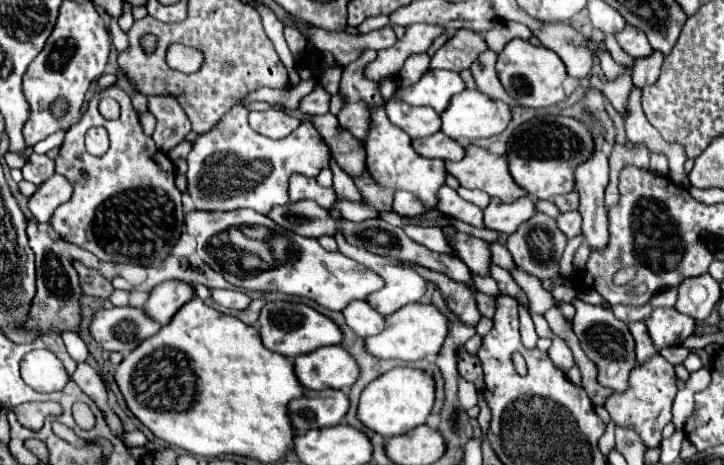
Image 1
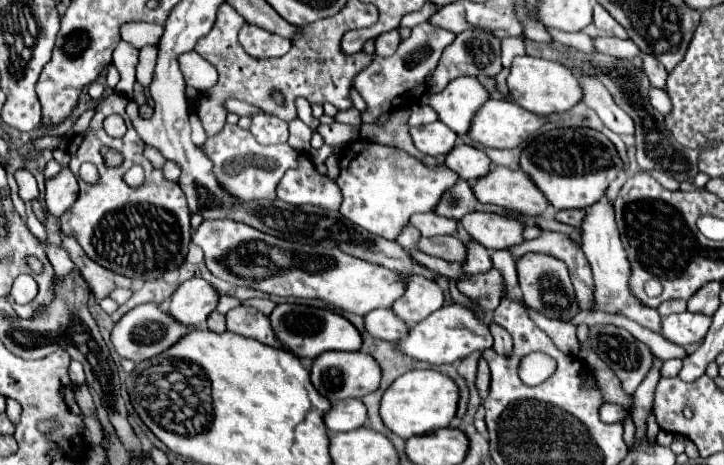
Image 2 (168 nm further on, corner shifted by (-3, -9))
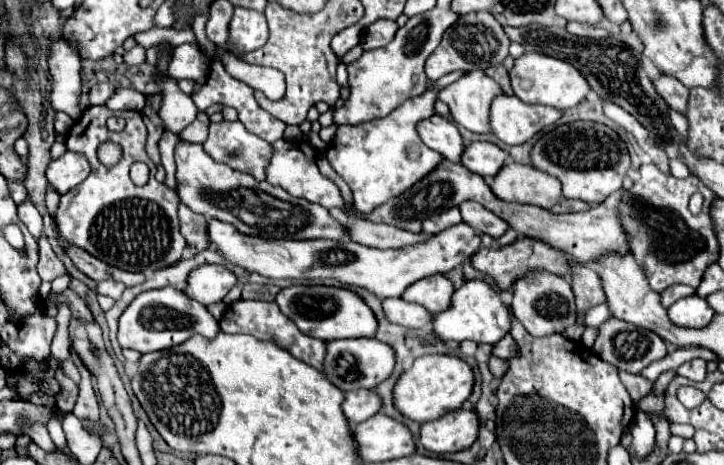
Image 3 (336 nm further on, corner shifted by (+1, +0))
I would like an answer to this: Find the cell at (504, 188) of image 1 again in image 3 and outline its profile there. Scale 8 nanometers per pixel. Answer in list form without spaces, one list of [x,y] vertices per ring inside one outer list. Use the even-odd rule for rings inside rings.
[[[508,163],[498,177],[490,181],[490,187],[502,201],[536,205],[542,209],[552,209],[564,199],[562,185],[556,177],[518,163]]]

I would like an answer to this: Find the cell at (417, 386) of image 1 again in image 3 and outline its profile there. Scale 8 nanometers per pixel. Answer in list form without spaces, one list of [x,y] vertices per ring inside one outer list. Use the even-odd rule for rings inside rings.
[[[426,355],[414,361],[414,365],[402,373],[398,385],[394,387],[394,403],[398,409],[414,421],[430,421],[434,415],[446,415],[462,407],[462,403],[472,395],[474,373],[466,361],[456,355]]]

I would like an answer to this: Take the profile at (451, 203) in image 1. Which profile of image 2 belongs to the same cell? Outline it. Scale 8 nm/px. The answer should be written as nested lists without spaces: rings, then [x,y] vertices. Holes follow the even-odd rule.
[[[358,140],[340,154],[340,176],[336,180],[336,184],[340,186],[342,196],[344,196],[340,212],[354,225],[358,225],[370,233],[388,238],[388,240],[396,240],[398,234],[408,226],[408,218],[414,212],[434,212],[442,200],[442,194],[446,190],[450,190],[456,184],[456,180],[458,180],[458,176],[452,170],[448,170],[444,164],[438,164],[438,168],[426,168],[422,162],[418,162],[404,150],[374,144],[368,140]]]

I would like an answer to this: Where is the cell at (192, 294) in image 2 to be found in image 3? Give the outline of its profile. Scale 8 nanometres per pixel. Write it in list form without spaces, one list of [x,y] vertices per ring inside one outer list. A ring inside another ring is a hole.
[[[202,265],[190,273],[186,291],[196,301],[202,301],[204,305],[212,305],[212,303],[222,301],[236,283],[238,283],[238,279],[228,267]]]

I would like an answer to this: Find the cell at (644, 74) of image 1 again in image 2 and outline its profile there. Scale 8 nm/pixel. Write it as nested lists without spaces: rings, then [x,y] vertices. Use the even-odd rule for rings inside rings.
[[[650,88],[650,104],[652,104],[658,112],[662,112],[662,114],[670,112],[670,98],[668,98],[668,94],[666,94],[664,90]]]

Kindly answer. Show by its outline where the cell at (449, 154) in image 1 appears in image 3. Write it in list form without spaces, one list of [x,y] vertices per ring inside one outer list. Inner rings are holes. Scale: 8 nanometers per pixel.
[[[476,141],[476,143],[468,145],[466,153],[462,155],[462,163],[470,171],[474,171],[486,179],[496,177],[496,173],[506,165],[508,159],[510,159],[508,151],[500,149],[494,143],[486,143],[486,141]]]

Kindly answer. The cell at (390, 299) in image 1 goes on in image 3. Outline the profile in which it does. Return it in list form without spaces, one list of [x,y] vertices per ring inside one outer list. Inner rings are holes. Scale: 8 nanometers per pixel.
[[[434,275],[410,285],[410,289],[406,289],[404,293],[404,299],[424,305],[426,309],[430,309],[430,313],[438,315],[450,307],[452,295],[454,295],[452,281],[444,275]]]

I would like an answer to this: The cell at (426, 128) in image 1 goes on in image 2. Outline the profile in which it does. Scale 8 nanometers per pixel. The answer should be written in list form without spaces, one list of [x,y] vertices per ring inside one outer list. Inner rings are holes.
[[[438,120],[432,124],[410,128],[410,136],[414,140],[414,146],[420,152],[436,156],[436,158],[442,158],[444,154],[448,154],[448,150],[452,150],[452,146],[458,140],[458,136],[446,124]]]

